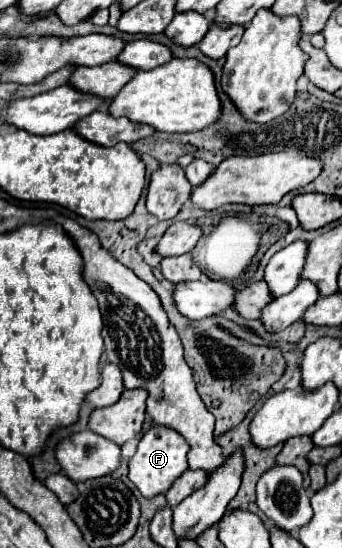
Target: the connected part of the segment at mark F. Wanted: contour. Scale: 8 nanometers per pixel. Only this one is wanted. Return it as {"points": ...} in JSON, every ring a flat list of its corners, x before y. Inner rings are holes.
{"points":[[151,426,139,440,137,452,129,460,129,480,139,488,139,492,147,498,167,492,169,486,175,482,177,476,181,476,189,464,187,464,187,442,169,426]]}

